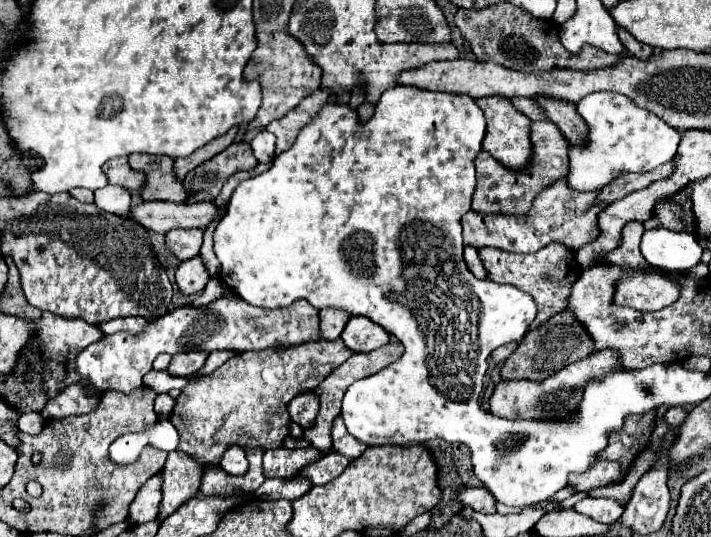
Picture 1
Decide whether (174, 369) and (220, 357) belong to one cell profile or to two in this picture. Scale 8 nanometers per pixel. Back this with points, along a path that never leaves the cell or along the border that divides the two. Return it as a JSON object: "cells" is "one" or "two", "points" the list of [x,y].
{"cells":"two","points":[[195,376],[195,374],[204,366],[208,353]]}

